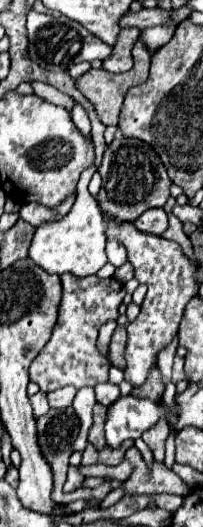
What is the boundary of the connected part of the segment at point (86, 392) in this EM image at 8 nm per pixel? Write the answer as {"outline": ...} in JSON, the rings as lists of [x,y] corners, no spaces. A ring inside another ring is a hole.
{"outline":[[[80,389],[74,397],[74,411],[80,419],[80,435],[74,443],[74,449],[84,449],[88,443],[88,431],[92,427],[92,407],[94,407],[94,389]]]}

